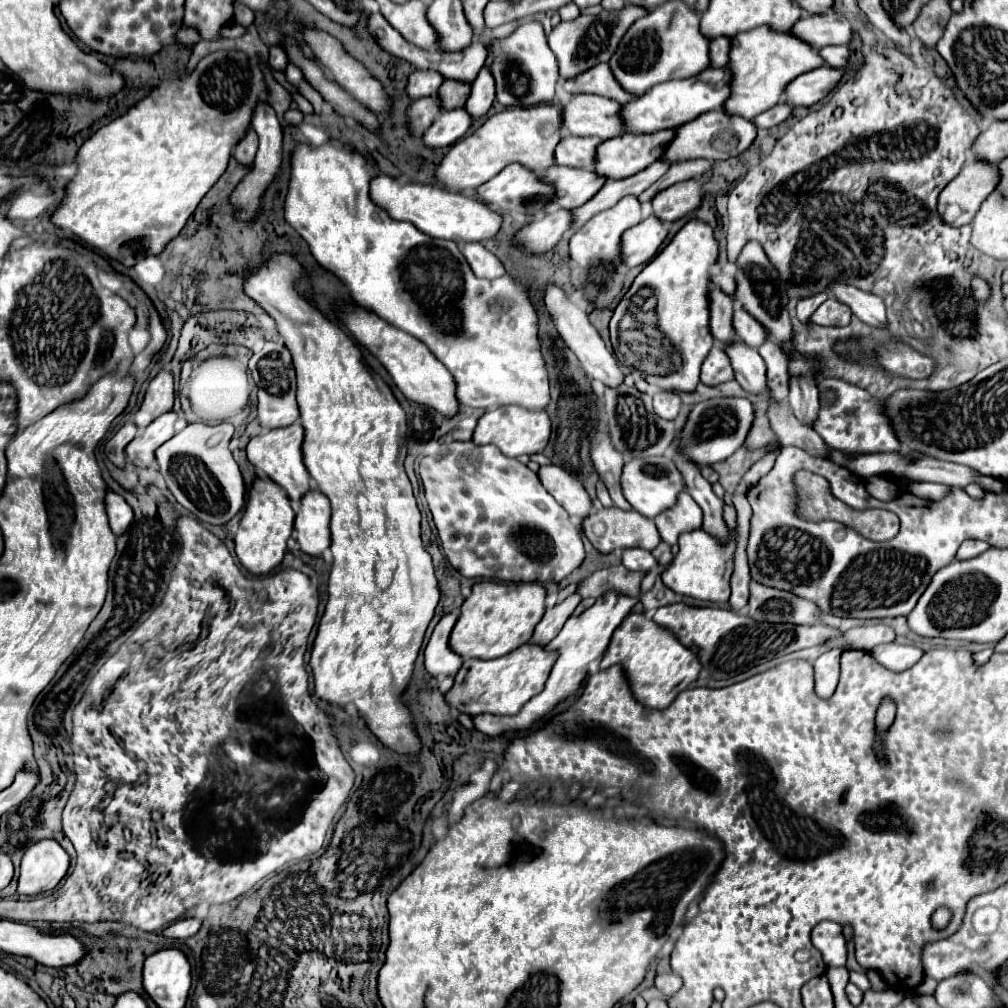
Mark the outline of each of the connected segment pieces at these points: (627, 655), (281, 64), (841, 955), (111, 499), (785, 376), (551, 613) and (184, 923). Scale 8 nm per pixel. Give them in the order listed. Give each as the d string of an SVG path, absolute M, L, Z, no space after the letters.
M641 613L627 615L615 629L607 645L607 653L603 653L600 669L605 670L611 665L619 665L625 671L629 689L637 703L651 709L667 707L667 703L671 703L677 693L687 689L701 671L699 659L691 649L683 647L673 633L655 625L651 619L645 619Z
M271 47L269 51L269 65L273 71L285 71L289 59L287 59L287 53L281 49L281 47Z
M823 921L813 929L813 945L823 953L829 967L841 967L847 963L847 941L843 937L841 925Z
M107 489L107 495L105 495L105 509L107 509L111 531L115 535L121 535L133 521L133 509L119 493L115 493L111 489Z
M765 341L759 347L759 355L765 359L767 383L769 389L773 391L773 397L781 403L787 403L787 391L791 381L791 373L787 371L787 359L791 359L791 355L787 355L787 351L779 347L779 343L771 343L771 341Z
M573 593L565 601L553 605L553 607L547 607L541 623L535 627L535 633L533 633L531 641L533 643L547 643L547 641L551 641L561 631L565 621L571 617L571 613L579 605L579 601L581 601L581 595Z
M181 919L181 921L175 921L169 927L165 927L161 931L161 935L167 939L187 939L187 937L195 935L199 931L199 927L201 927L199 919Z

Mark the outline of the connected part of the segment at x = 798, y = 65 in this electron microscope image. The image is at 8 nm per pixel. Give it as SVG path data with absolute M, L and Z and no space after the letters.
M767 27L739 33L735 39L731 39L729 63L725 65L727 71L731 71L731 95L727 97L727 103L723 103L721 111L739 115L743 119L753 119L781 101L783 89L791 79L821 65L823 59L819 57L819 51L789 33L773 33Z

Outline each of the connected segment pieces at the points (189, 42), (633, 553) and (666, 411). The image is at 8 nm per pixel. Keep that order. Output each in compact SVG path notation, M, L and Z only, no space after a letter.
M183 27L183 29L179 29L179 31L177 31L175 41L177 41L177 43L181 43L183 47L193 47L193 45L197 45L197 43L199 43L199 35L197 35L195 31L191 31L191 29Z
M625 549L623 551L623 563L629 571L651 571L659 563L647 549Z
M659 391L653 395L653 407L655 413L659 413L659 417L663 419L677 419L681 411L681 401L679 395L673 391Z

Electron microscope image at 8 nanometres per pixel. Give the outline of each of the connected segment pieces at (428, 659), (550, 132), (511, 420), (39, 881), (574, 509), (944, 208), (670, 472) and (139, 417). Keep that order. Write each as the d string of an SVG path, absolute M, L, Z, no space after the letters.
M457 613L443 615L425 647L425 669L437 679L453 677L455 671L459 671L459 667L463 665L463 659L449 647L449 635L457 619Z
M539 105L529 109L507 109L495 113L477 129L477 133L457 141L449 149L449 153L443 157L435 171L437 185L455 193L461 193L465 189L477 189L511 163L523 163L523 167L535 173L545 171L555 163L553 151L561 139L559 113L559 105Z
M517 405L499 407L493 411L487 411L473 433L475 445L495 445L499 451L507 457L519 457L519 455L535 455L541 453L549 441L551 435L551 419L545 411L529 411Z
M43 839L25 851L19 875L19 895L39 895L57 887L69 867L69 855L55 839Z
M547 465L539 469L539 479L543 487L557 499L557 503L571 515L571 519L587 517L595 505L589 497L585 485L579 481L579 477L571 475L569 471L563 471L563 467Z
M969 161L961 173L941 191L937 211L943 223L963 227L973 223L975 211L999 181L997 169L983 161Z
M651 457L651 459L633 459L623 467L623 495L631 503L635 511L645 517L657 517L659 513L675 507L679 495L685 491L683 475L679 475L677 465L667 457Z
M159 371L157 377L151 379L151 383L145 391L143 403L133 417L137 427L147 427L155 417L169 411L173 407L173 397L175 397L173 373L171 371Z

